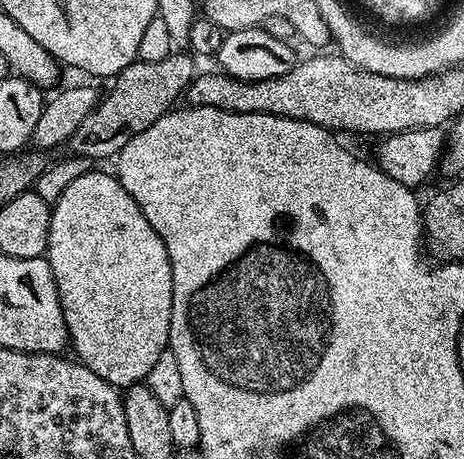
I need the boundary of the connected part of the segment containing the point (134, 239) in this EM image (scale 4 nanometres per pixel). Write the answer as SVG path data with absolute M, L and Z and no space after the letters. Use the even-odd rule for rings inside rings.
M99 169L87 171L82 173L82 177L76 178L66 188L66 193L62 193L62 197L58 197L58 201L51 204L51 213L46 258L54 273L54 281L68 330L68 342L71 350L76 350L75 358L94 373L98 373L98 377L102 377L102 381L106 381L117 389L127 389L133 387L135 383L147 380L150 369L154 369L154 365L158 365L160 354L169 350L168 334L172 320L172 266L162 237L158 237L158 233L154 233L150 221L146 221L142 209L138 209L138 201L134 201L134 197L130 197L130 193L126 193L126 189L122 189L120 180L116 178L115 174L108 172L107 175L106 172L99 171Z

